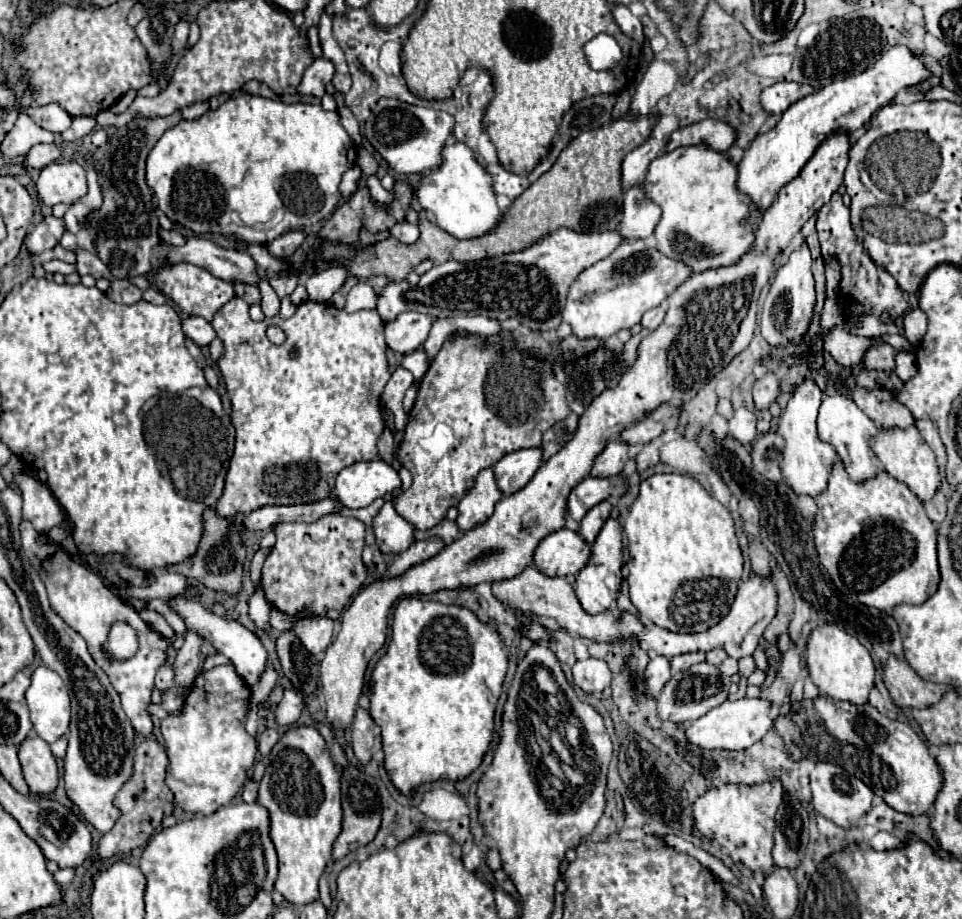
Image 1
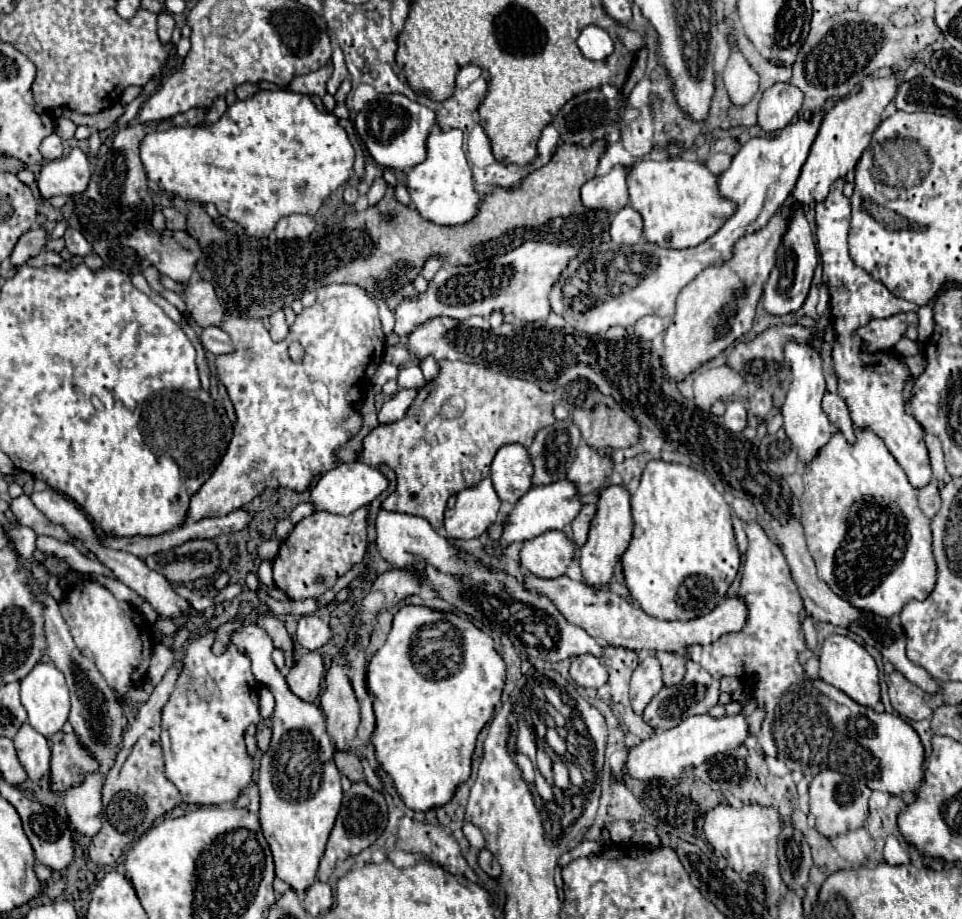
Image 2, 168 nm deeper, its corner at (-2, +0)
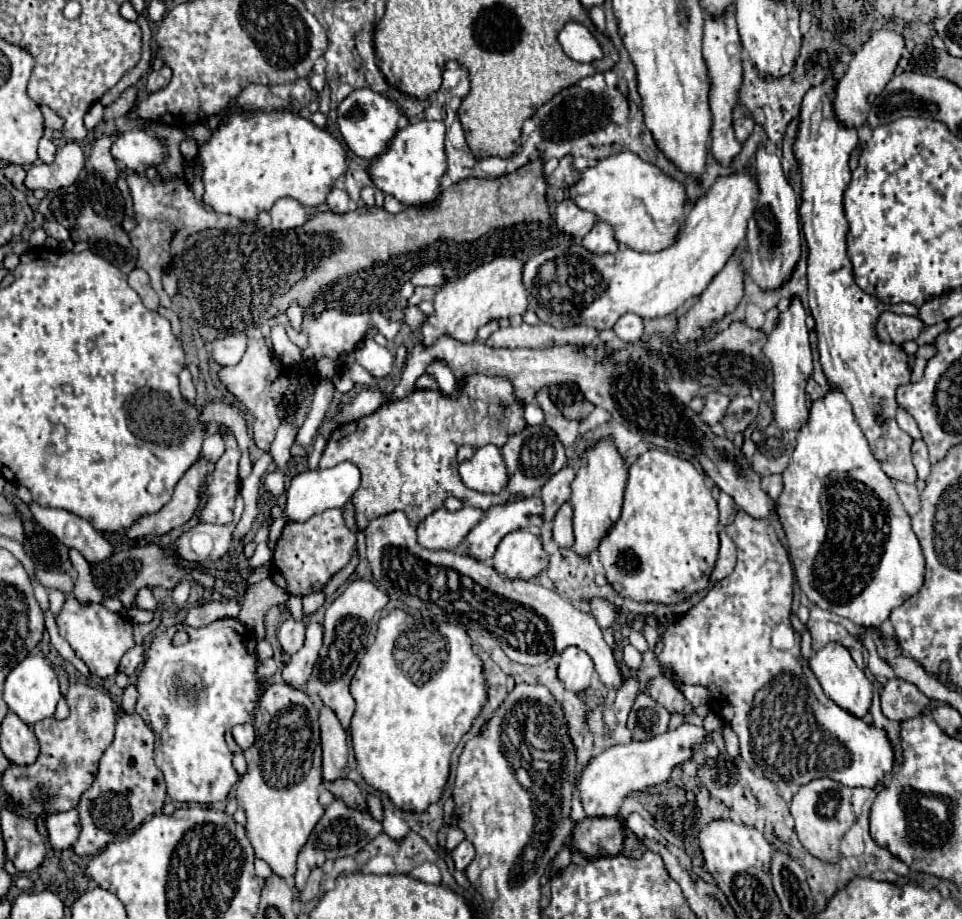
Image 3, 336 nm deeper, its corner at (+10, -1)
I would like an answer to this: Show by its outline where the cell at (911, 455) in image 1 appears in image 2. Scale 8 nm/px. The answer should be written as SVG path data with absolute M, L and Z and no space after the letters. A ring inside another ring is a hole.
M844 178L832 184L832 190L824 202L816 204L816 238L818 252L824 268L824 284L830 292L830 308L834 318L836 338L832 344L832 364L838 376L838 394L846 400L856 426L872 428L886 444L890 454L906 472L914 488L922 488L932 480L928 450L924 444L922 426L904 410L902 390L910 378L910 370L904 360L892 352L866 352L866 342L856 334L860 326L866 326L874 318L888 318L901 312L916 312L918 306L904 298L894 296L882 282L874 280L866 270L856 266L848 254L848 230L850 230L850 200L842 194Z

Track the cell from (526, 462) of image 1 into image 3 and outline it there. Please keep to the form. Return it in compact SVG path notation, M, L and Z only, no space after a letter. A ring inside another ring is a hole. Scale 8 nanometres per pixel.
M496 445L476 449L474 457L460 465L460 477L474 491L504 495L508 485L508 469L502 451Z

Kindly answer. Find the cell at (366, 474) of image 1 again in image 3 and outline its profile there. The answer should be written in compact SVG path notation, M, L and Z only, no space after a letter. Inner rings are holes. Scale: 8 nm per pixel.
M338 463L330 469L318 469L318 471L304 471L298 473L292 479L292 485L288 489L288 501L286 501L286 517L290 521L306 521L326 509L340 509L344 507L352 495L360 487L360 471L354 463Z

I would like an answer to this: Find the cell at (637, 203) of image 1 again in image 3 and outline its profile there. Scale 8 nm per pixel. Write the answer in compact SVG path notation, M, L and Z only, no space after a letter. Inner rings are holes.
M598 221L592 231L584 237L582 245L592 253L616 253L618 241L614 237L614 227L606 221Z

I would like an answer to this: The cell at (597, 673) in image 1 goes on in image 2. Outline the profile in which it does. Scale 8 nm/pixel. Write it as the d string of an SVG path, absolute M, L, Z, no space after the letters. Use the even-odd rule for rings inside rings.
M582 654L582 656L572 656L572 666L570 666L570 676L572 680L582 686L582 688L602 688L608 682L608 670L600 662L600 658L592 654Z

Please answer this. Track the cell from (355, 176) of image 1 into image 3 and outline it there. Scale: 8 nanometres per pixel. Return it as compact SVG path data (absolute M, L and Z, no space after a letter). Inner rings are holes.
M334 187L334 189L330 191L326 203L328 203L330 211L334 211L334 213L346 213L346 211L348 211L348 203L350 203L350 199L348 199L348 193L346 193L344 189Z

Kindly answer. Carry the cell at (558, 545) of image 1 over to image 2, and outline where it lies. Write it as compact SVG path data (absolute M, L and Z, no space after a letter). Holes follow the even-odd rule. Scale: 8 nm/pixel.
M548 530L522 544L520 564L538 578L558 578L574 556L574 542L560 530Z

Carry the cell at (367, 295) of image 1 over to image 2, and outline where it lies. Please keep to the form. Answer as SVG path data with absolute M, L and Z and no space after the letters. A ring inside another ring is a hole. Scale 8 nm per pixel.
M378 300L376 304L378 304L378 308L380 308L382 328L384 328L384 332L386 332L386 334L390 334L390 332L392 332L392 328L394 328L394 312L392 312L392 310L386 306L386 302L382 302L382 300Z

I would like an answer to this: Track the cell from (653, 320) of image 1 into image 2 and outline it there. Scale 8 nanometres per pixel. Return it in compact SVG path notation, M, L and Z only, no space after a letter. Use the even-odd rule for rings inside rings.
M644 316L634 324L634 334L644 340L654 340L664 330L664 320L658 316Z

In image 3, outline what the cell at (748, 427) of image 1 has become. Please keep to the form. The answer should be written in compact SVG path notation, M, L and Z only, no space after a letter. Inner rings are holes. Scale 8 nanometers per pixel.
M708 393L706 395L706 405L704 405L700 417L708 425L716 425L716 423L720 423L724 419L728 405L730 405L730 397L726 397L722 393Z

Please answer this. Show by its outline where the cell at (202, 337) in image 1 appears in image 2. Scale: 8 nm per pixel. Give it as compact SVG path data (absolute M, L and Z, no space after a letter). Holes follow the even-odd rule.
M216 326L204 328L200 340L202 340L202 346L204 346L208 352L212 352L214 356L230 354L230 352L234 350L232 340L228 338L228 334L226 334L222 328L216 328Z

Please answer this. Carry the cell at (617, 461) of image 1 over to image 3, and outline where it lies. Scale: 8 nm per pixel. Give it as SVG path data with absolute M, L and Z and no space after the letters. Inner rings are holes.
M566 465L554 477L550 477L550 481L542 487L540 497L544 499L544 505L546 505L544 521L552 521L556 511L562 507L562 503L566 503L570 499L570 485L574 481L574 475L576 475L574 469L570 465Z

